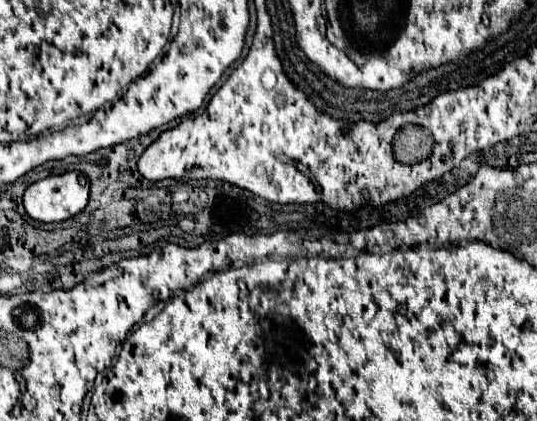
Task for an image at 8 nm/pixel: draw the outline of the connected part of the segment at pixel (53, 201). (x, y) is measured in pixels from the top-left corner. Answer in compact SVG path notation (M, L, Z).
M81 172L55 174L31 184L23 194L23 206L33 220L63 222L89 202L89 178Z

